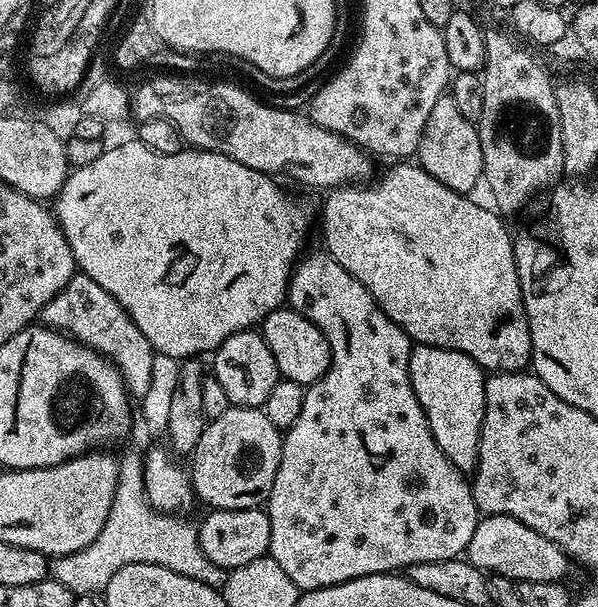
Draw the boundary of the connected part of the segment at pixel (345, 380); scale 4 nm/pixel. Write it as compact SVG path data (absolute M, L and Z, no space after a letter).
M324 251L308 253L300 258L299 264L289 276L287 305L288 308L299 311L304 317L311 319L311 323L315 323L315 327L323 331L331 347L331 363L325 374L315 384L306 388L299 419L295 419L295 423L284 430L281 438L281 462L279 471L275 471L275 483L271 487L271 495L267 502L271 523L268 556L273 557L275 563L279 563L279 567L283 567L283 572L290 577L291 583L295 583L301 591L322 589L328 585L338 585L376 573L397 573L408 570L409 566L415 563L431 563L461 557L468 550L471 535L475 535L475 527L479 520L477 504L466 474L460 473L455 463L451 463L451 459L443 455L443 451L431 435L427 415L423 415L423 407L419 407L419 399L415 399L415 391L409 378L409 336L394 321L387 319L387 315L367 291L367 287L363 287L363 283L359 283L355 275L343 271L343 267L339 267L339 263L335 263L335 259Z

